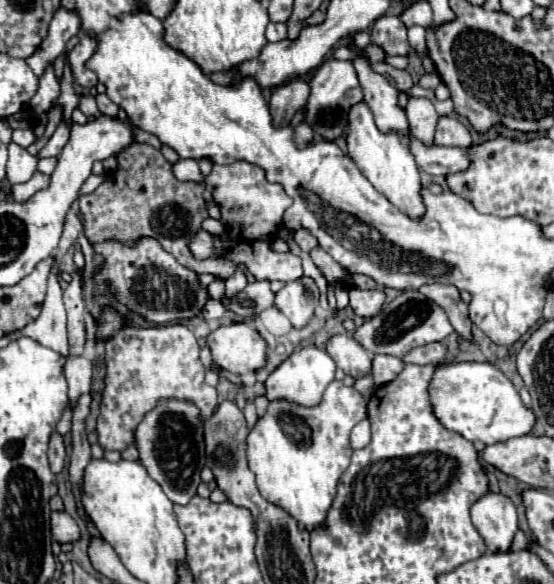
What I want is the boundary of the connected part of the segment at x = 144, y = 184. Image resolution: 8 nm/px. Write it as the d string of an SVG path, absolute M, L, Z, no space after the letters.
M134 144L134 146L126 148L124 152L120 152L116 156L116 160L118 160L118 170L114 172L114 176L110 174L92 194L80 196L80 200L78 200L80 212L86 218L84 234L90 242L104 242L106 238L114 238L126 246L134 246L140 238L156 238L166 252L170 252L182 266L186 266L194 272L206 272L206 274L212 274L212 276L222 278L222 280L226 280L228 276L234 274L236 268L228 260L204 260L204 262L200 262L188 252L188 242L200 230L202 220L208 218L206 204L202 198L202 190L204 190L202 182L176 180L176 176L172 174L172 164L164 160L160 150L156 150L148 144Z

